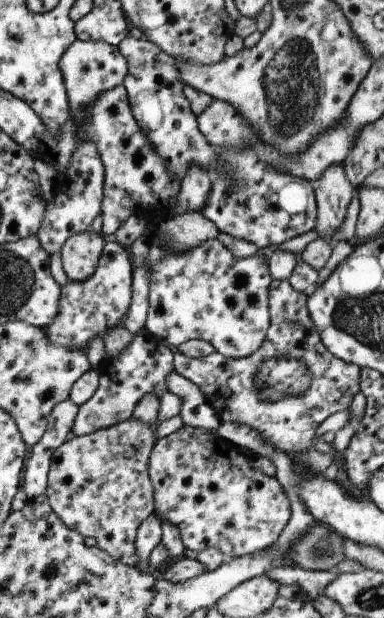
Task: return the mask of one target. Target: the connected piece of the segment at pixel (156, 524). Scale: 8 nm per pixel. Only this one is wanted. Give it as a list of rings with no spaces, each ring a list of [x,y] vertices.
[[[149,514],[147,519],[141,522],[136,537],[136,552],[140,572],[147,572],[151,552],[161,543],[162,521],[155,515]]]

